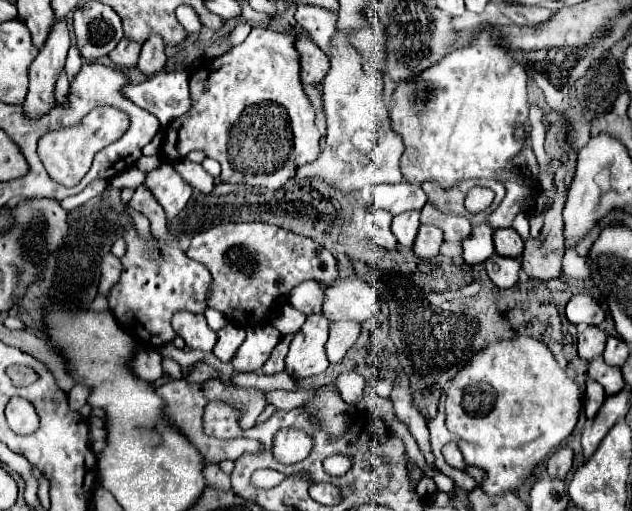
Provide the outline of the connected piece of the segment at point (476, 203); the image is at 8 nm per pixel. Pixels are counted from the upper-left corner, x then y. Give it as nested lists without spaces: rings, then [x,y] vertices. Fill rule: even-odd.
[[[472,187],[466,195],[466,209],[470,213],[486,211],[494,201],[494,191],[488,187]]]

